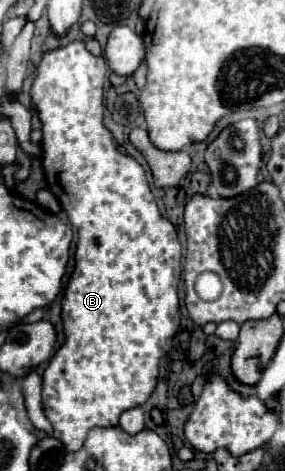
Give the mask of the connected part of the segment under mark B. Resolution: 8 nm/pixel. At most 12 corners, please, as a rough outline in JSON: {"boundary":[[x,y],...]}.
{"boundary":[[43,54],[49,190],[77,228],[43,410],[67,450],[141,406],[181,246],[103,126],[105,58]]}

